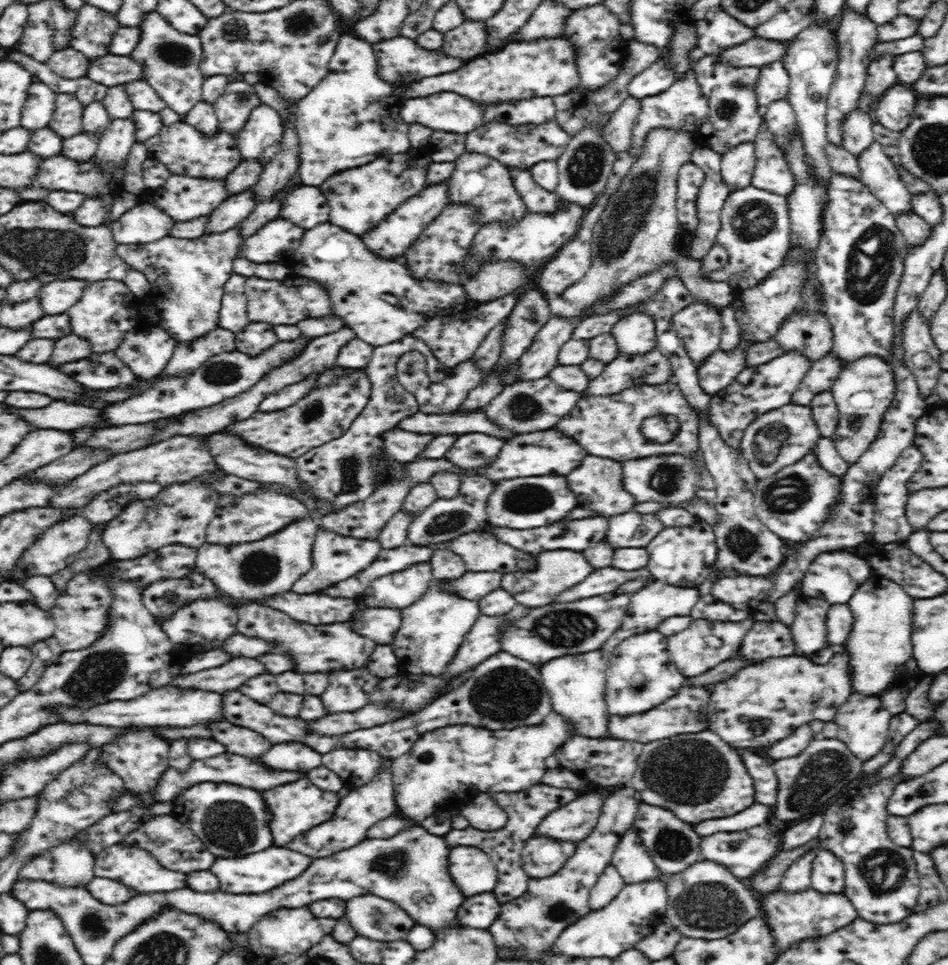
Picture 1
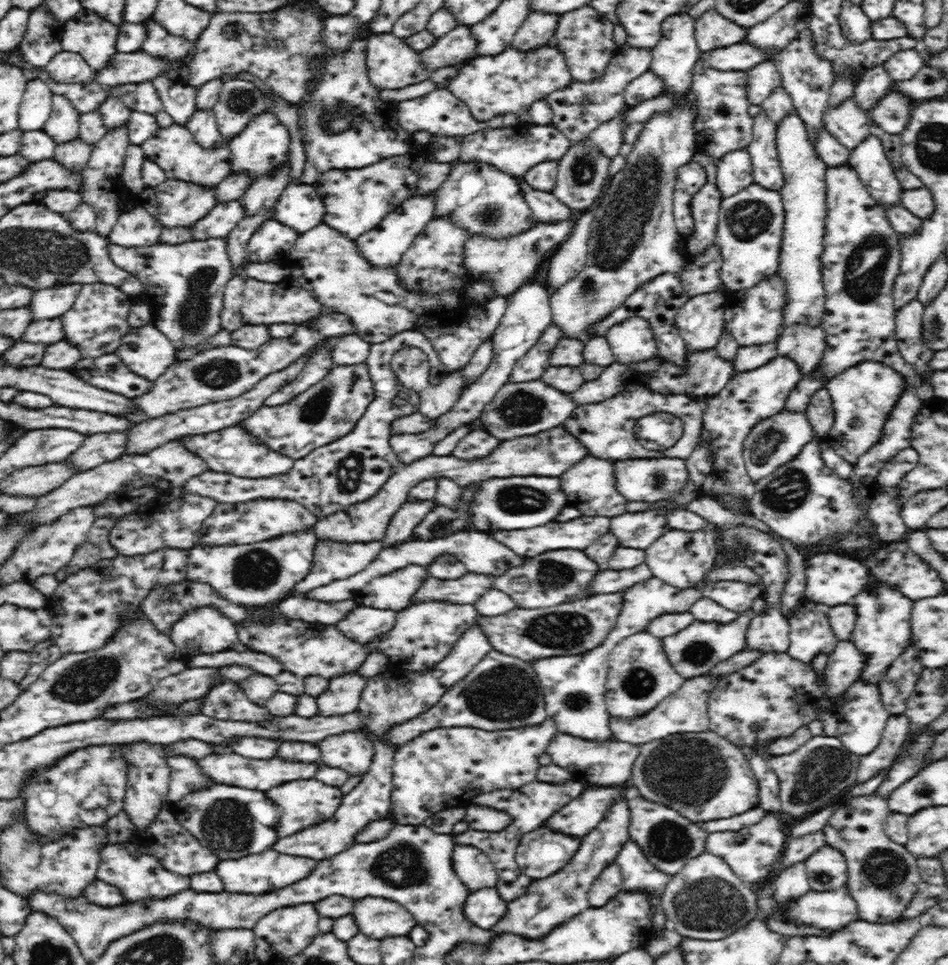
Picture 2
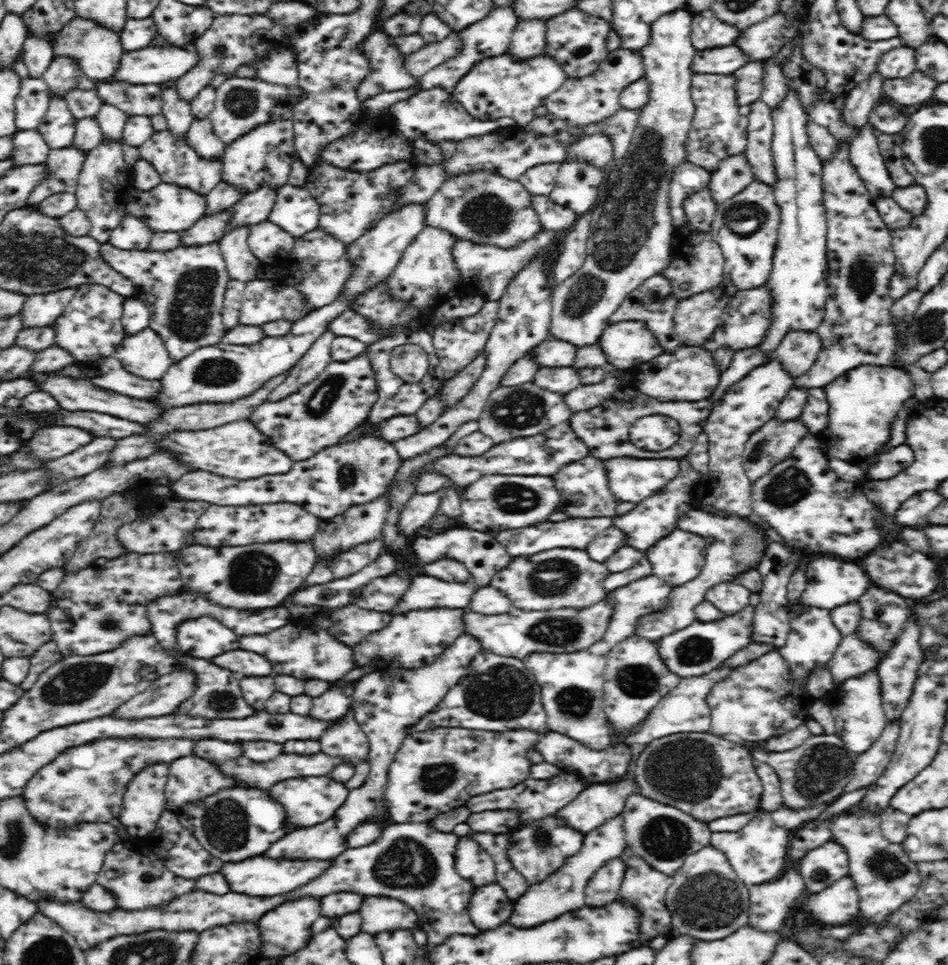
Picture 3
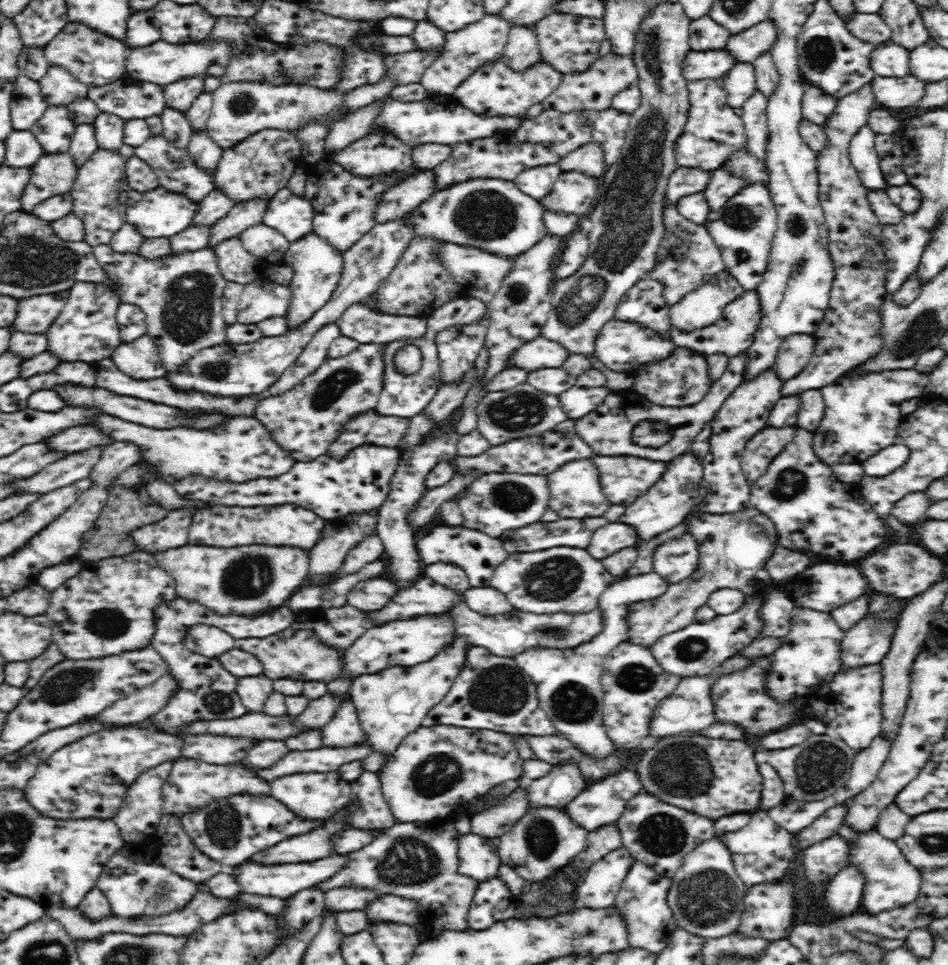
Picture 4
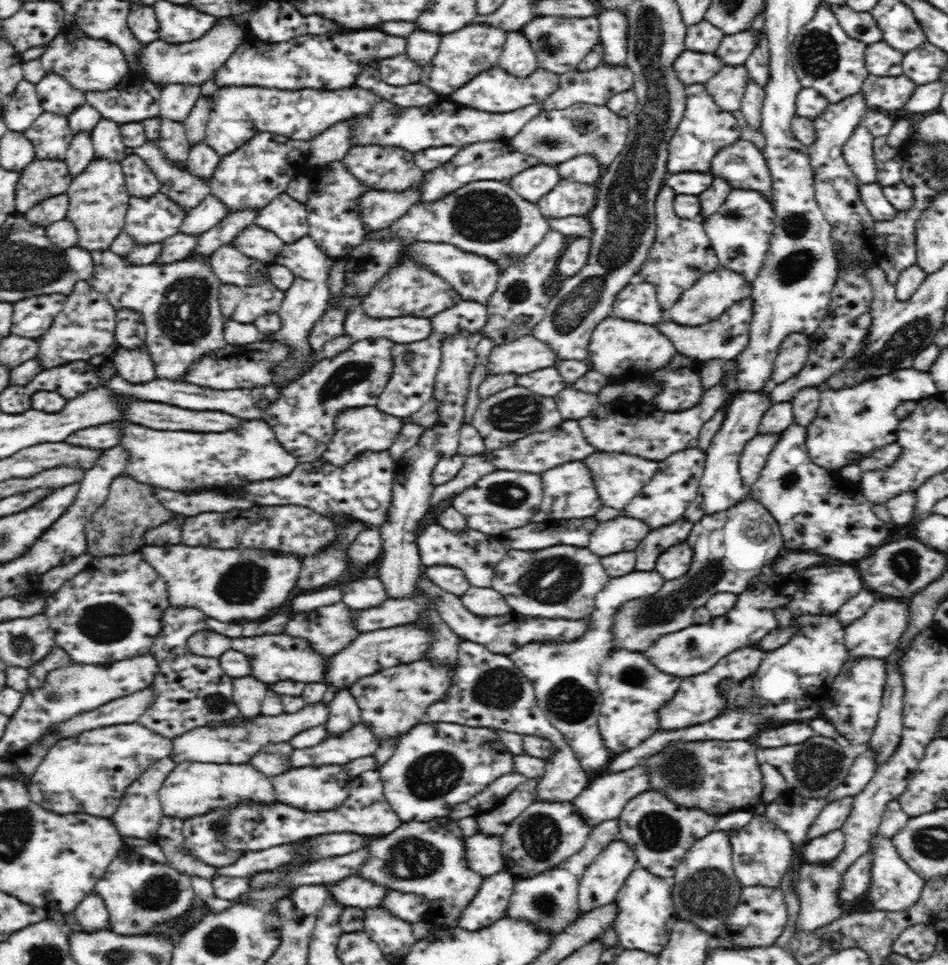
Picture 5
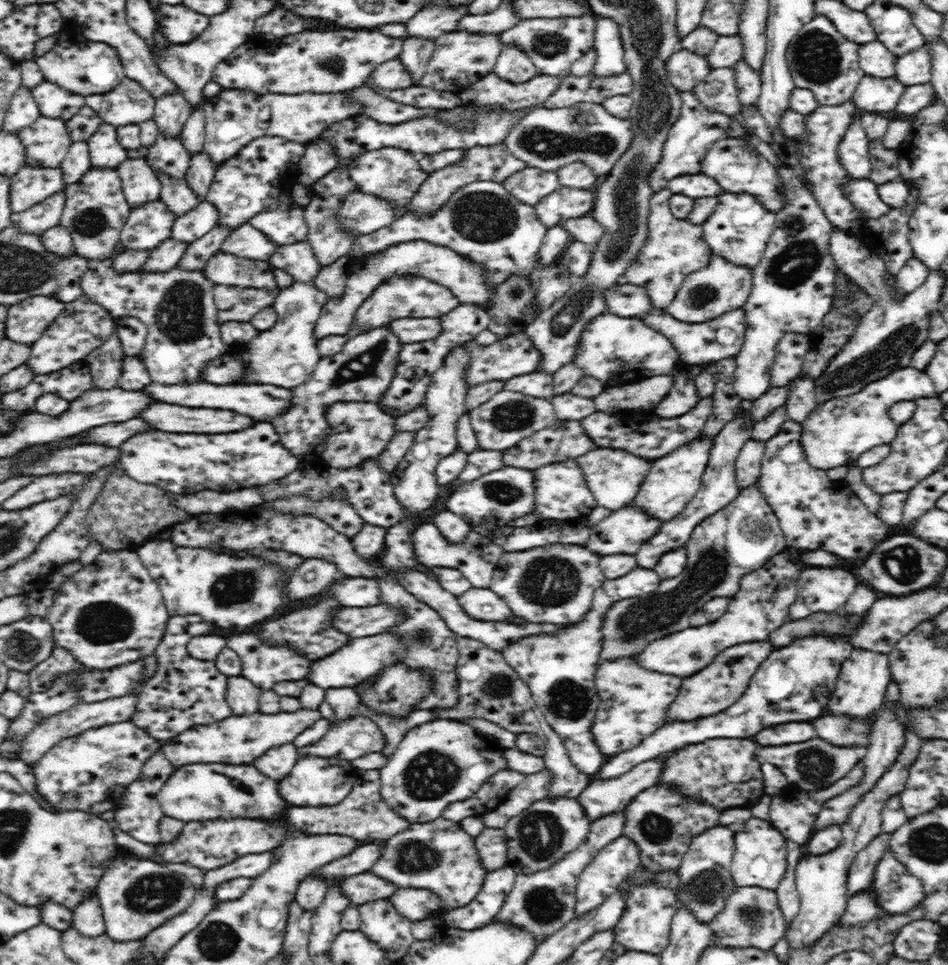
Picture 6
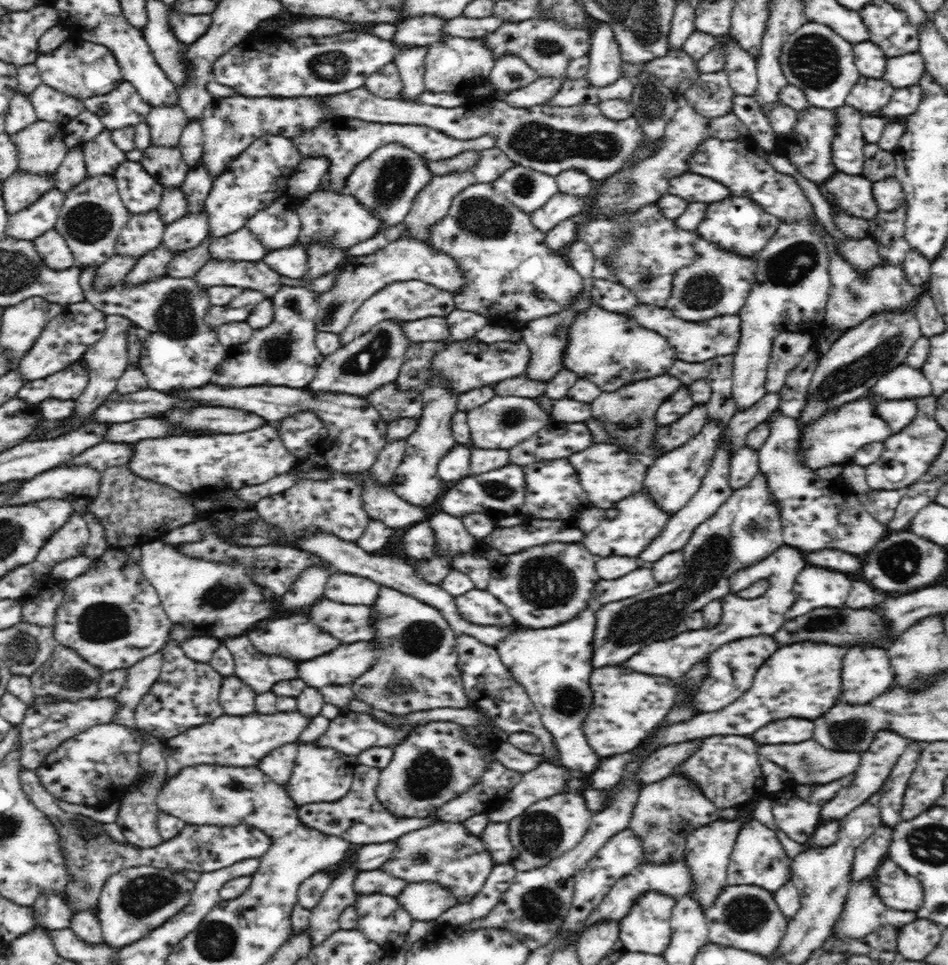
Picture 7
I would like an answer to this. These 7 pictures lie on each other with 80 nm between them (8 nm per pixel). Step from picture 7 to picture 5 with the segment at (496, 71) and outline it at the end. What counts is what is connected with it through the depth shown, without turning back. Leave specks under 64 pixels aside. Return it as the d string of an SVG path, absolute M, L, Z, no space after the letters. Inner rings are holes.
M507 31L507 40L497 66L516 78L526 78L536 70L536 55L520 31Z

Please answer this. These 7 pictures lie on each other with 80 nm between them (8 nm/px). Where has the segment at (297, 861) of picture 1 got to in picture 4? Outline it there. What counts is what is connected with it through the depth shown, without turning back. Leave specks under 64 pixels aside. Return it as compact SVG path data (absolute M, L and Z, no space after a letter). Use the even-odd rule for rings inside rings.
M328 856L322 860L307 861L293 864L278 864L268 866L258 866L258 863L246 863L238 868L230 868L231 874L234 874L236 880L240 882L242 890L246 894L261 894L262 896L278 896L278 898L287 899L296 892L314 887L328 878L332 878L336 872L340 872L344 866L349 864L347 856Z

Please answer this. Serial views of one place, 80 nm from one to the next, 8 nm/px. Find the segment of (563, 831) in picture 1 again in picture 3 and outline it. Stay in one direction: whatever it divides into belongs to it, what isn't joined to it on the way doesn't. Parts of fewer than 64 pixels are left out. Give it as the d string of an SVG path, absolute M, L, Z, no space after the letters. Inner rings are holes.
M631 776L608 784L588 786L556 816L566 822L568 827L586 834L604 824L608 818L614 818L623 812L626 799L634 795L637 788Z

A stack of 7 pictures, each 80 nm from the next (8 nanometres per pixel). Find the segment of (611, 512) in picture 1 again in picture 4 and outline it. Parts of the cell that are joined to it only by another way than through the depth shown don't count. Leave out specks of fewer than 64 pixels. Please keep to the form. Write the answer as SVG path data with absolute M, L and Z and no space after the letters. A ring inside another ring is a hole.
M578 460L564 464L556 472L548 474L548 488L550 488L550 504L548 508L554 510L560 518L596 518L603 516L610 506L607 498L602 494L600 476L592 460Z

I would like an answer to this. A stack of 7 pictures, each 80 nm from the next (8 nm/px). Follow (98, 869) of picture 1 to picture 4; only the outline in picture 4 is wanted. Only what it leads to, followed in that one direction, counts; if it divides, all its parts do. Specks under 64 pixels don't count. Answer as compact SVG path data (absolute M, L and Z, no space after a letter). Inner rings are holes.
M118 852L107 863L95 884L108 899L111 914L120 918L150 918L182 910L197 892L197 883L153 861L124 858Z

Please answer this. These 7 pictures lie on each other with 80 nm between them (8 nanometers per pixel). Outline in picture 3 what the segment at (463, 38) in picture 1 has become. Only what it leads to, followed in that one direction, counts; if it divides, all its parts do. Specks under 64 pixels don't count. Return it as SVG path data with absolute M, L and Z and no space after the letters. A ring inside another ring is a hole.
M452 31L445 40L420 48L417 52L407 54L403 58L405 71L414 78L424 76L426 72L441 65L446 59L455 57L462 50L462 41L457 36L458 31Z

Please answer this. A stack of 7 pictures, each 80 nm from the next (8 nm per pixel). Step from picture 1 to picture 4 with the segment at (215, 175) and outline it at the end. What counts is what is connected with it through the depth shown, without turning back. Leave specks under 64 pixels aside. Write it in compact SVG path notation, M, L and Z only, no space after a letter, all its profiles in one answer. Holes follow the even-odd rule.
M158 134L145 140L140 146L135 147L135 155L148 163L156 173L159 186L170 192L179 192L187 196L192 202L200 202L214 190L214 179L212 170L202 170L201 166L189 157L187 150L176 148L172 143Z

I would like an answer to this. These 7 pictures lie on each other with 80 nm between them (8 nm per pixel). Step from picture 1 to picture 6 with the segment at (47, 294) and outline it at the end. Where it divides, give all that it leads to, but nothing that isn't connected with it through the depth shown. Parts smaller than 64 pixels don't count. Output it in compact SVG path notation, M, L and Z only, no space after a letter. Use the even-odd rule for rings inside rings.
M25 298L8 308L5 338L16 344L33 345L64 310L65 304L56 298Z

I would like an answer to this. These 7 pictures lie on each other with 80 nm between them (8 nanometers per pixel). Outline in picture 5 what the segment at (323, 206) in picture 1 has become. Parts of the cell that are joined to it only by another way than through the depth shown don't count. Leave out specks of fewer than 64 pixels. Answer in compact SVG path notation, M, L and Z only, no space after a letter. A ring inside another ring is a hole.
M284 192L259 210L254 224L276 233L282 242L288 244L309 234L306 220L305 204L299 203Z

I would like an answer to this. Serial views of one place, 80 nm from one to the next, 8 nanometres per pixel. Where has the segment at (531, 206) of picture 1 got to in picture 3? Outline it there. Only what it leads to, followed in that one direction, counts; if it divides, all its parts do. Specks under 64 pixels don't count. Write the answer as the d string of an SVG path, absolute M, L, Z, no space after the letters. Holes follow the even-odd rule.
M532 194L532 207L538 213L538 219L545 230L569 230L580 217L577 213L560 206L549 199L549 196L534 196Z

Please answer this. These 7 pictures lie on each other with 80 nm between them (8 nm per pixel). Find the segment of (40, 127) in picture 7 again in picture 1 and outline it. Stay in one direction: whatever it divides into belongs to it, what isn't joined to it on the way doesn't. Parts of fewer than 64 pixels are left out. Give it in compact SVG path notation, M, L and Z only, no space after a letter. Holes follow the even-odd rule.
M57 93L55 111L52 120L48 123L58 136L68 138L83 132L82 117L84 106L71 94Z

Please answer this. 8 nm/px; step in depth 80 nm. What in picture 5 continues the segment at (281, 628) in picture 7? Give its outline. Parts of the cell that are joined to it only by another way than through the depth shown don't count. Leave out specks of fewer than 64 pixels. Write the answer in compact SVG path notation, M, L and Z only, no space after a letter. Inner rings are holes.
M336 602L312 612L294 612L294 616L286 622L286 634L308 640L318 654L330 656L340 652L360 634L348 622L352 610L342 604L344 602Z

